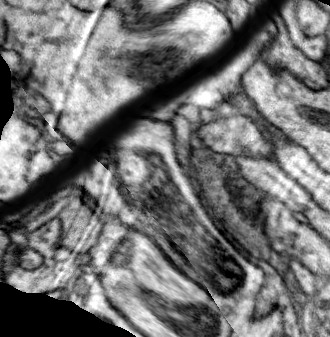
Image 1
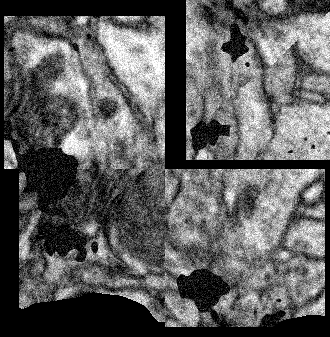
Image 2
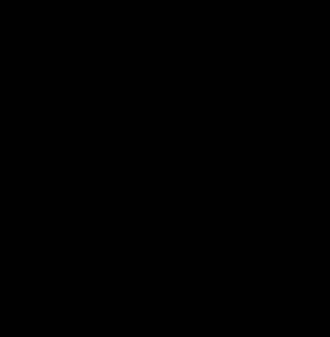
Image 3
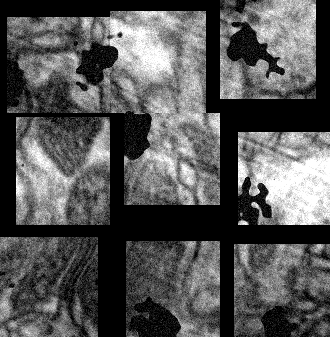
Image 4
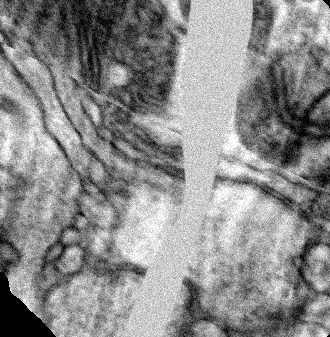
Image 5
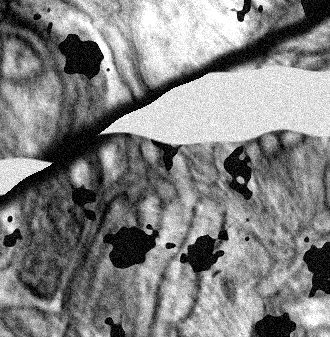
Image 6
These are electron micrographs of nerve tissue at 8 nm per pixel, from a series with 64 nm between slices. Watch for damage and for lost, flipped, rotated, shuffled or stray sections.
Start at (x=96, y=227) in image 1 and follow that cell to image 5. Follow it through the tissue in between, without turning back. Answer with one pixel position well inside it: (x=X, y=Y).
(x=305, y=83)

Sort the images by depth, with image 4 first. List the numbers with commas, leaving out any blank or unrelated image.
4, 2, 5, 6, 1

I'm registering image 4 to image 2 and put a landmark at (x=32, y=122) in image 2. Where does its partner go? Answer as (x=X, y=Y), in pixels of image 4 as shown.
(x=64, y=123)

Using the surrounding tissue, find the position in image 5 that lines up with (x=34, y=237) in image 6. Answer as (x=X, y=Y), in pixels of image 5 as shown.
(x=134, y=2)

